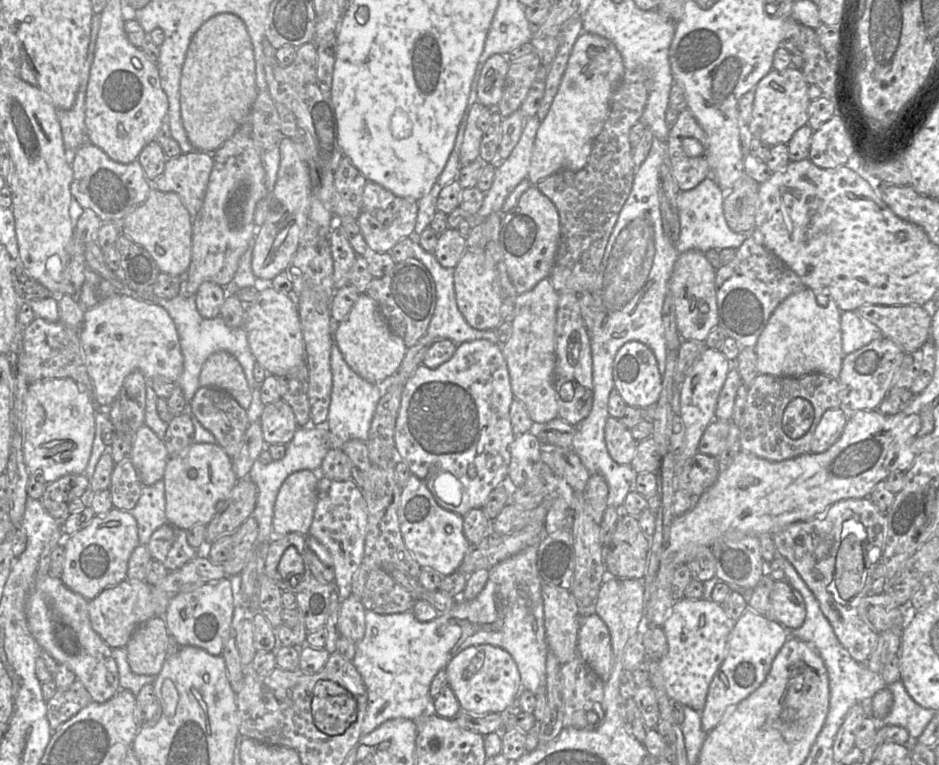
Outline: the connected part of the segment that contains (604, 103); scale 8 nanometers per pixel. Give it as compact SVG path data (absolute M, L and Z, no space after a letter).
M582 32L577 38L551 107L541 122L534 141L527 179L532 185L561 170L577 172L585 167L596 137L609 115L612 95L625 73L622 56L616 46L606 38Z

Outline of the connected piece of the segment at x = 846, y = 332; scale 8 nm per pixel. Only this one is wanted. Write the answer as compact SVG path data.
M858 311L841 312L842 349L850 354L883 337L881 330Z

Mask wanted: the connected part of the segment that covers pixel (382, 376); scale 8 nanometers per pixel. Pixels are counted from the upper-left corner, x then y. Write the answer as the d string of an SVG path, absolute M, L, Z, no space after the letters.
M360 293L346 318L337 323L334 342L348 366L366 381L380 385L385 393L407 352L403 339L391 330L377 303L366 293Z

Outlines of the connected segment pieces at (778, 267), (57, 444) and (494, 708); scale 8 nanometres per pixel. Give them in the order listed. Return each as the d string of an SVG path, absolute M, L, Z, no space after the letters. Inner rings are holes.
M755 229L752 235L736 250L734 258L716 270L715 282L718 326L725 331L727 337L733 338L740 348L755 348L760 334L778 305L790 295L806 288L800 277L761 243Z
M41 379L28 385L24 398L23 456L30 476L40 476L49 484L62 476L85 472L95 437L95 404L92 388L73 379Z
M490 645L470 646L458 653L445 667L448 686L453 690L461 712L476 715L500 714L522 690L521 677L512 656L504 649Z

